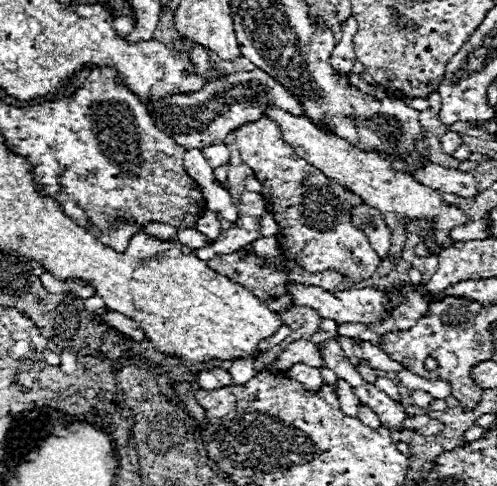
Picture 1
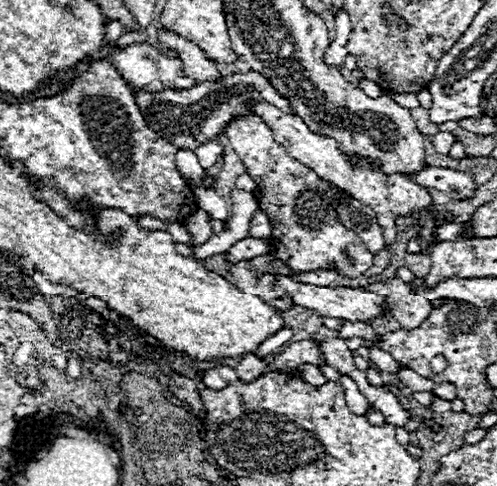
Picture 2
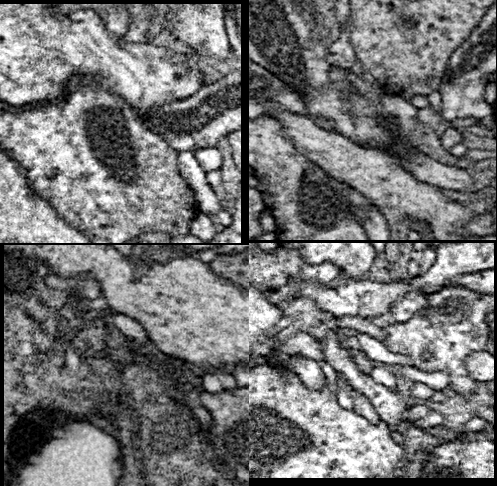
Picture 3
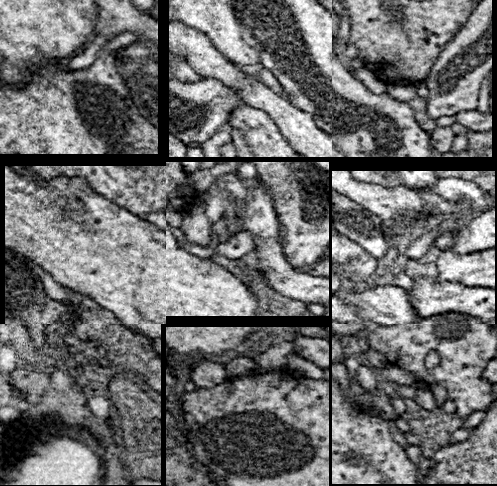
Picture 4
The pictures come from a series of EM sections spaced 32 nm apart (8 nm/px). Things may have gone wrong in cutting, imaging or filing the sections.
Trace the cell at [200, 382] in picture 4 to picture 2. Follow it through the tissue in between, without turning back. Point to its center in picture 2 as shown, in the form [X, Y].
[218, 378]

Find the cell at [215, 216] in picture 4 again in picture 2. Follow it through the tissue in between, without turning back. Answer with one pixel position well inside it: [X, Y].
[216, 207]

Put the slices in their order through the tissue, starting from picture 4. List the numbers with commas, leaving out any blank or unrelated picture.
4, 2, 1, 3

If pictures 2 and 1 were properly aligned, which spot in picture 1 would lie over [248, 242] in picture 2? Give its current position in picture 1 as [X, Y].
[255, 243]

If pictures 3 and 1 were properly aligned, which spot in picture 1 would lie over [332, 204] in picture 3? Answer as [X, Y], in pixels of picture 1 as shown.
[333, 207]

